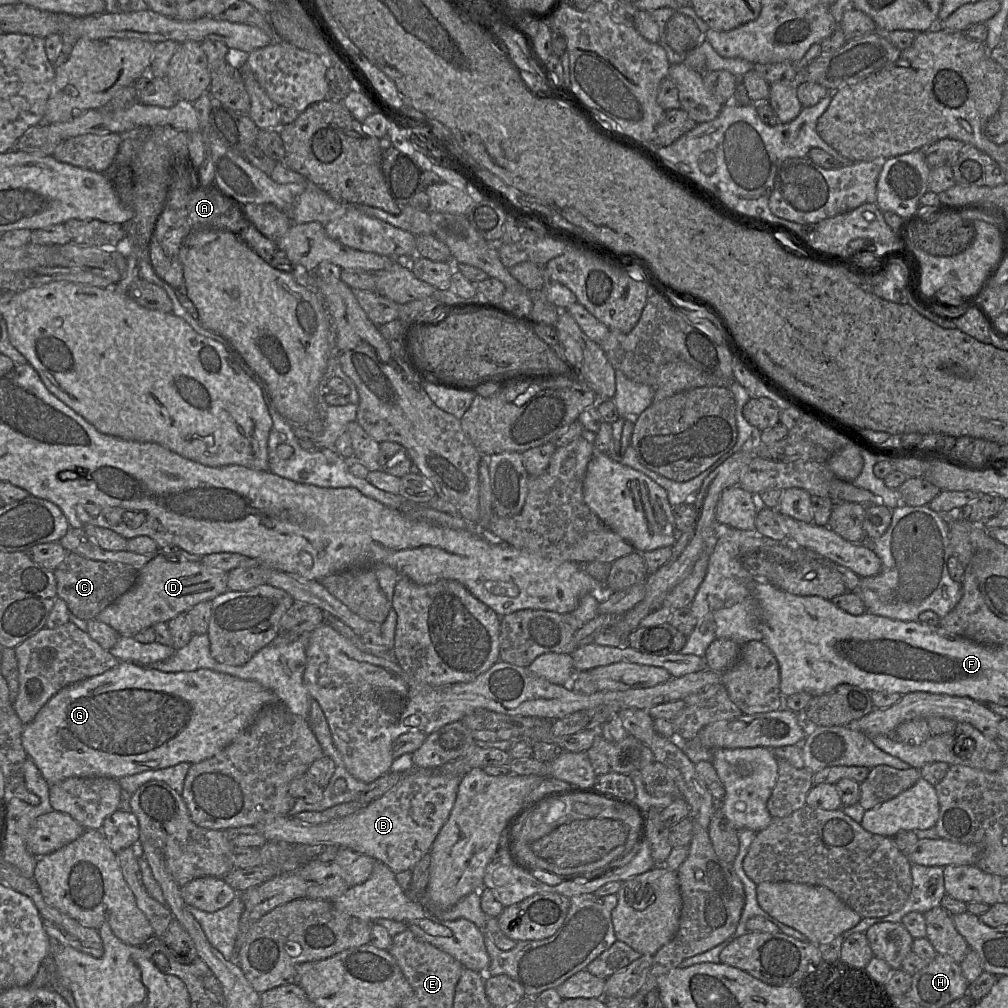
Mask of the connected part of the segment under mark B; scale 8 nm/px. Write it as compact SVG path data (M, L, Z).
M412 770L394 788L350 815L319 825L303 824L290 816L277 816L254 826L268 841L332 843L370 856L399 873L412 870L429 853L452 811L460 780L458 776L432 770Z

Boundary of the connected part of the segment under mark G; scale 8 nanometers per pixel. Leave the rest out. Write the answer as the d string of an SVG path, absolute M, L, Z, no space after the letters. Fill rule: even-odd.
M120 661L115 667L102 674L70 684L57 692L37 713L34 720L23 726L21 742L27 757L33 761L49 785L56 784L70 777L107 777L118 780L124 776L168 768L181 762L187 762L192 765L211 758L246 730L264 706L276 701L278 701L277 697L272 691L253 680L240 679L210 669L162 672L133 662Z

